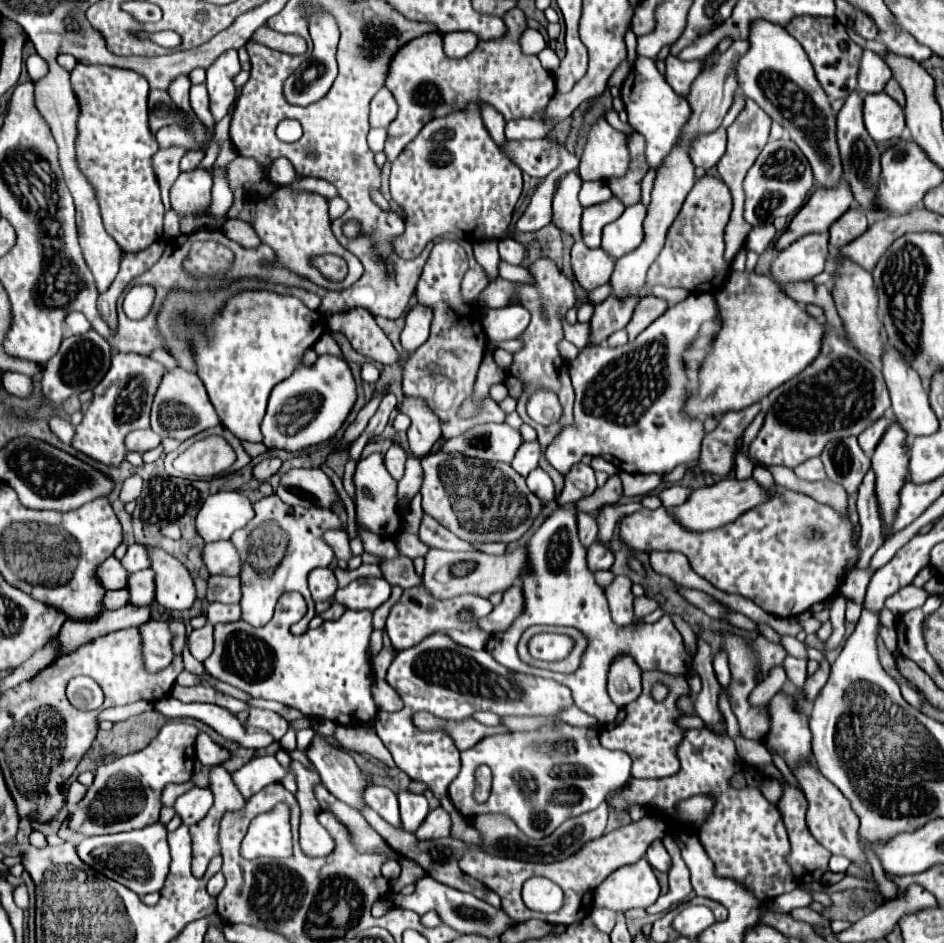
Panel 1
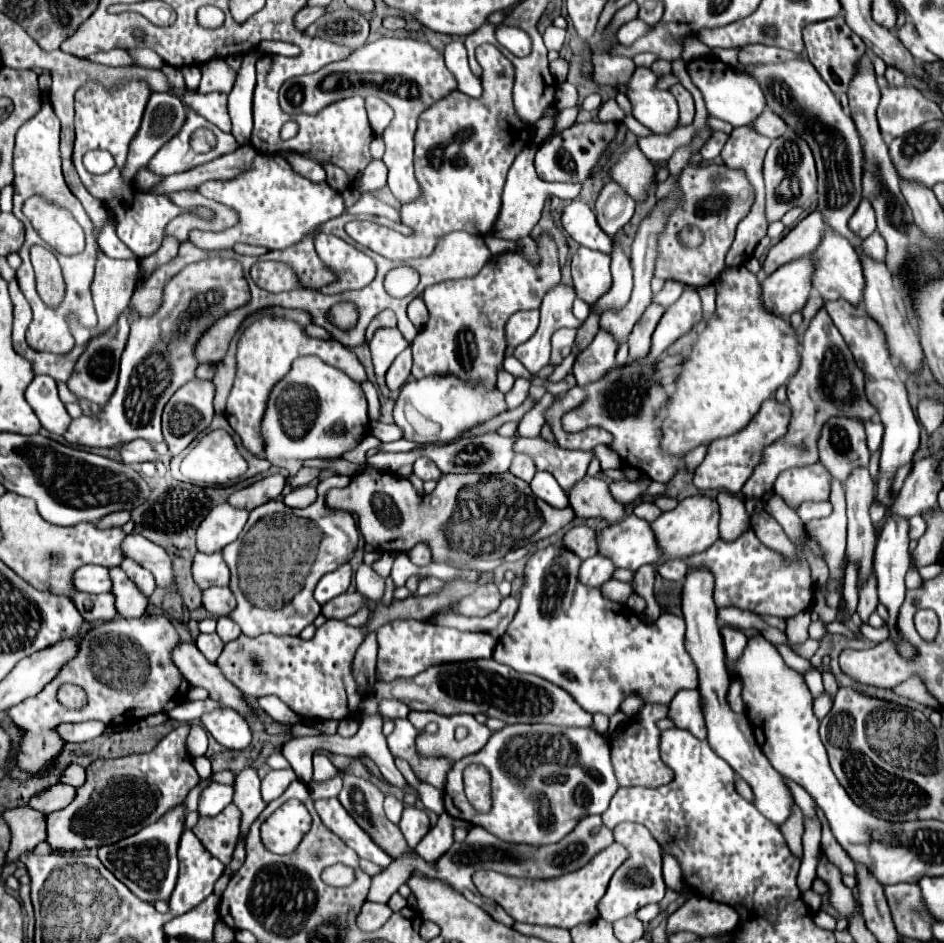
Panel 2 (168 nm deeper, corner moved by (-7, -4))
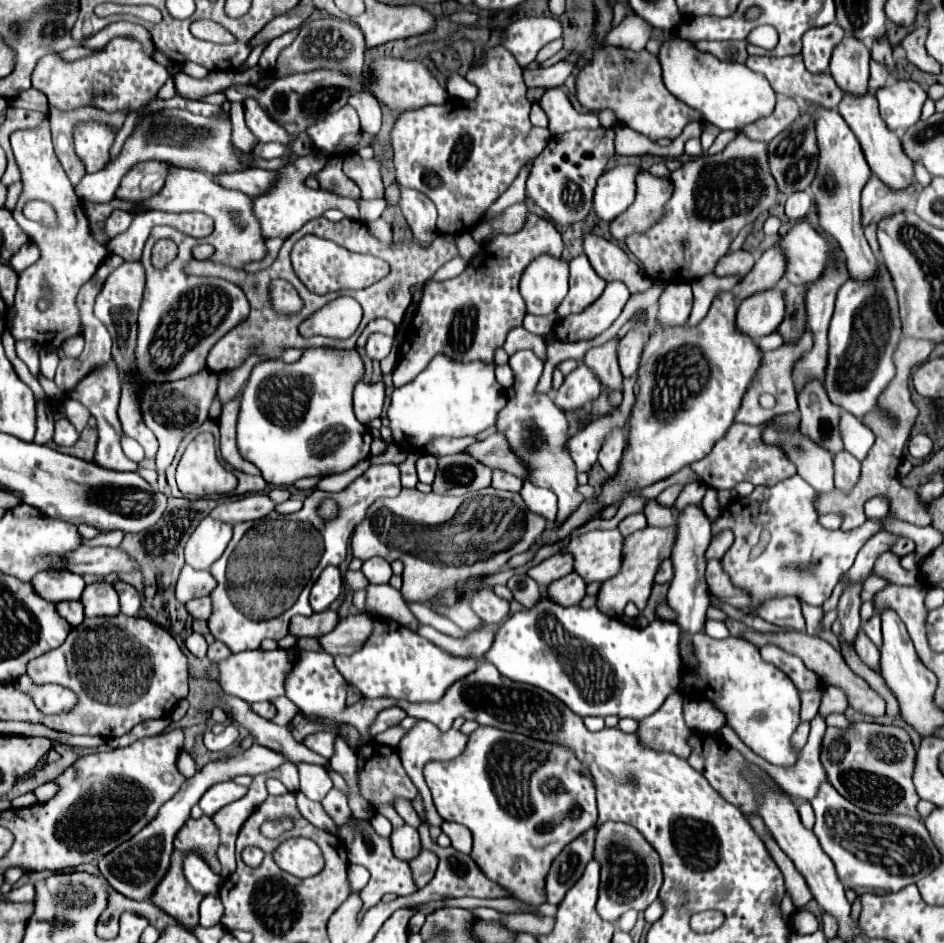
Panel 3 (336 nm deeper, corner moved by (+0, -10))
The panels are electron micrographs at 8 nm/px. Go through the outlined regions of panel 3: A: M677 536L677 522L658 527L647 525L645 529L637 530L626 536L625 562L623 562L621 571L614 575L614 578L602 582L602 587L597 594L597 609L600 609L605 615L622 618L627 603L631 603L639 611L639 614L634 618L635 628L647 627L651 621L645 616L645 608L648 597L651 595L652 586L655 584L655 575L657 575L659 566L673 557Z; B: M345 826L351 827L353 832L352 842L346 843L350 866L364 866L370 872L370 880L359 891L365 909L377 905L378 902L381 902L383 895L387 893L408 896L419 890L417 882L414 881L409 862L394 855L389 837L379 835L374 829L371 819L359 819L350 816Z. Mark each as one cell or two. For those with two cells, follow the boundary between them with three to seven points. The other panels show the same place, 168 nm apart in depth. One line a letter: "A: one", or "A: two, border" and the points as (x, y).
A: one
B: one

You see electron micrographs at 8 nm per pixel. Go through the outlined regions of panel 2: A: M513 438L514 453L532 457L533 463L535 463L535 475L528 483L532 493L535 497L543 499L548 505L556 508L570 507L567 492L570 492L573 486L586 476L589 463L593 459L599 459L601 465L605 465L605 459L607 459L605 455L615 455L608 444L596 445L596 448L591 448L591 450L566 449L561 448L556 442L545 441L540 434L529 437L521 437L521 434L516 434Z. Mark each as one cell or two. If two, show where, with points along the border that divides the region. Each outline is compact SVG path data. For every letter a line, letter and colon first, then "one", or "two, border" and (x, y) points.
A: two, border (536, 472), (538, 470), (548, 472), (566, 492)

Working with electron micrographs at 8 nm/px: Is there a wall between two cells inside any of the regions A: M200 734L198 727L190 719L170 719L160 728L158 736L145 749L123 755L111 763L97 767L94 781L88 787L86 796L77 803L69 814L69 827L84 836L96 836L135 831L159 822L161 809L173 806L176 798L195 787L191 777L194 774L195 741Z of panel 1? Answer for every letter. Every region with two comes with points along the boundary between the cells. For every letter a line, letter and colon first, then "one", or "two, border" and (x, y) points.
A: two, border (190, 780), (180, 783), (169, 782), (160, 793), (162, 807)

